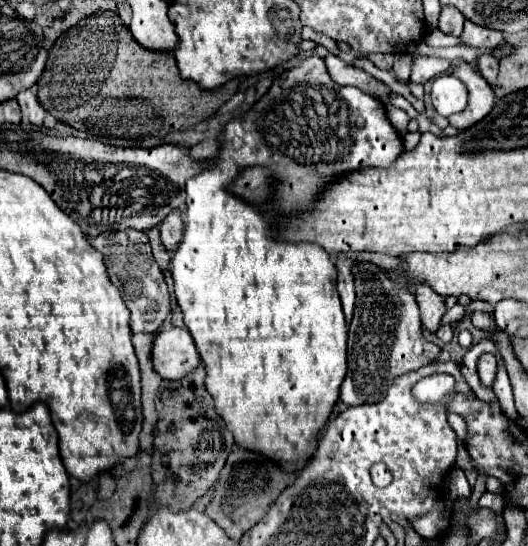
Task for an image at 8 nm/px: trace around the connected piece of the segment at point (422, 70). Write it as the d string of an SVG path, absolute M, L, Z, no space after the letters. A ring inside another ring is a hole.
M415 57L413 59L411 83L423 85L425 81L433 79L437 73L441 73L445 69L447 69L447 61L445 59L437 59L437 57Z

